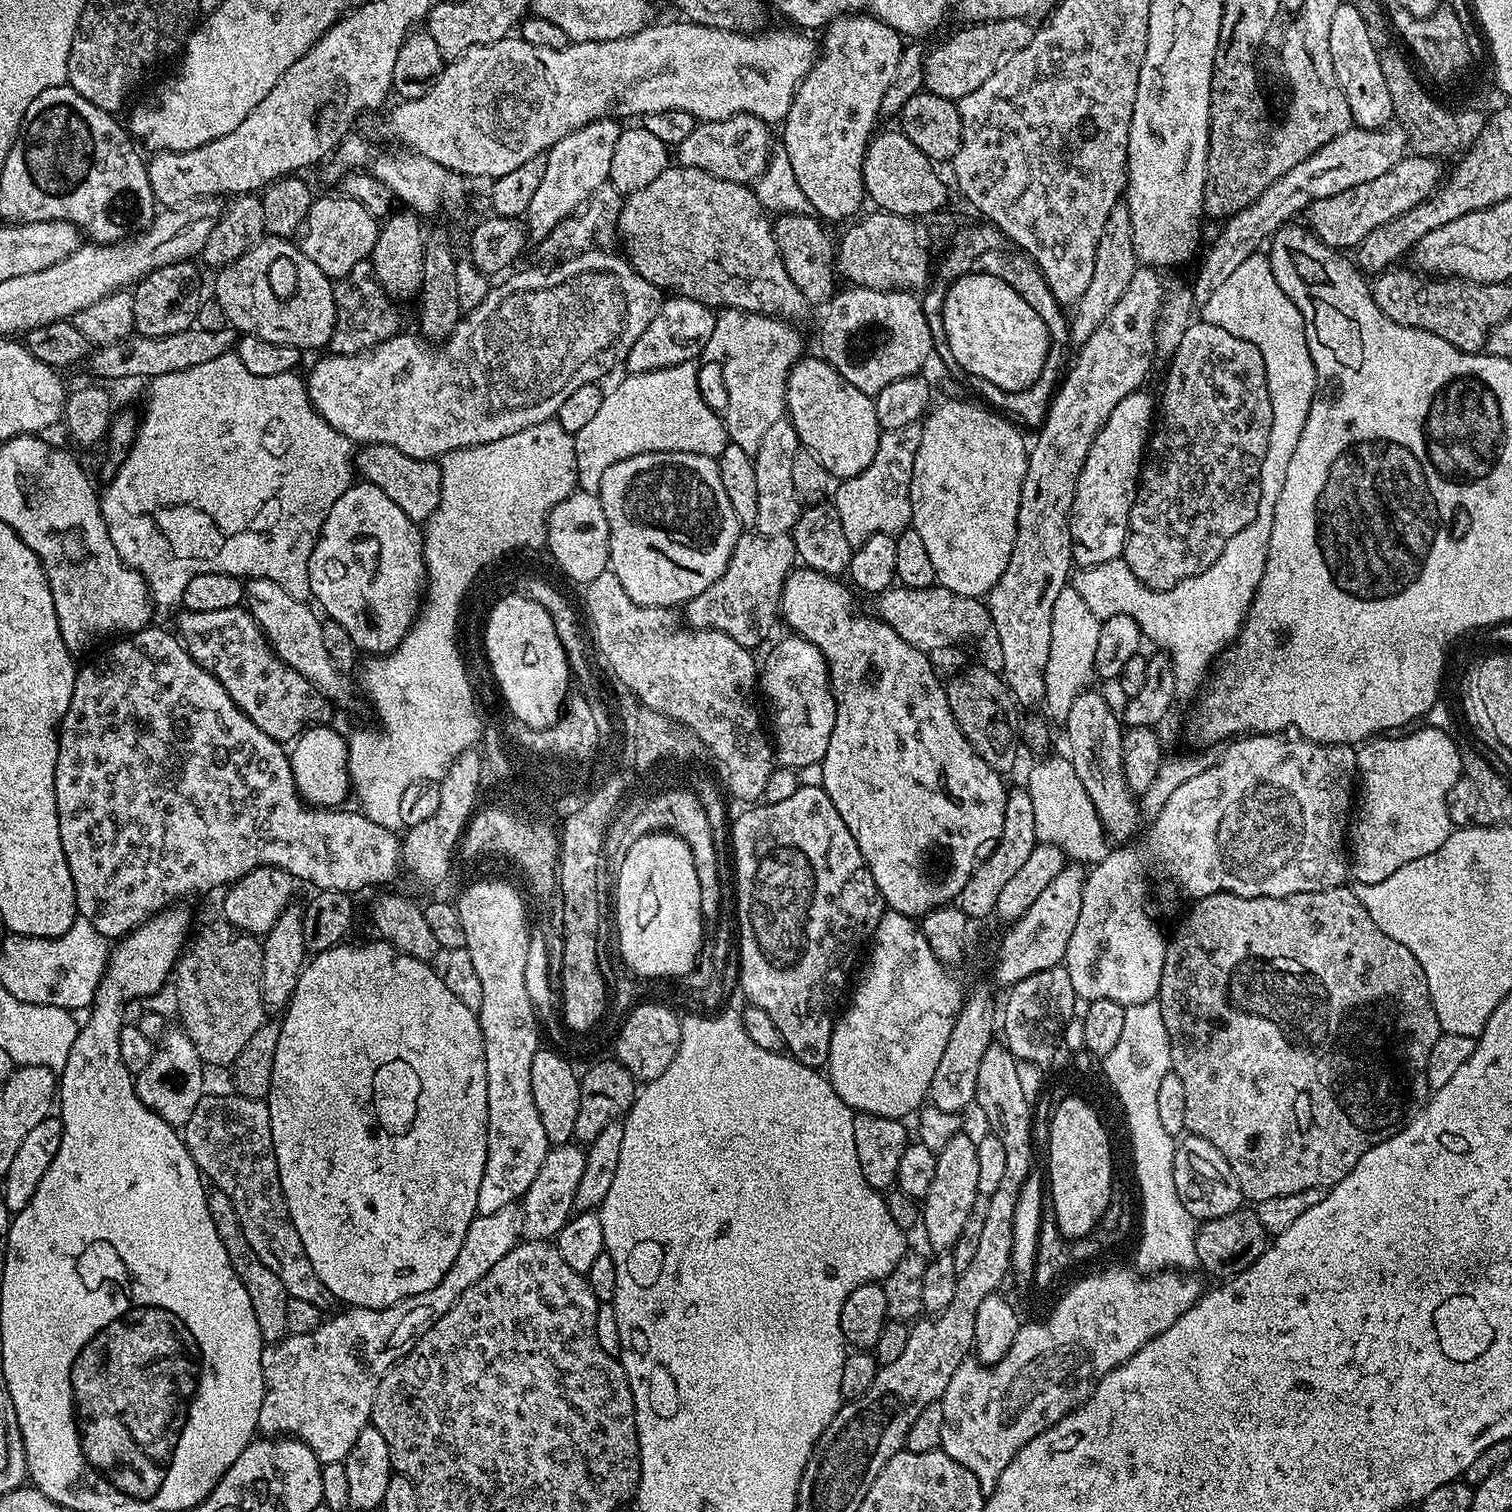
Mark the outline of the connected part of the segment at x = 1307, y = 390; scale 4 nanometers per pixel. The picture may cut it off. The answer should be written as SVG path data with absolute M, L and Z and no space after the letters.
M1258 251L1246 258L1246 262L1242 262L1242 266L1226 278L1224 285L1214 290L1214 294L1203 304L1202 312L1203 323L1222 326L1222 330L1234 334L1234 338L1246 338L1246 342L1254 342L1254 346L1258 346L1270 390L1272 421L1268 445L1274 452L1280 452L1280 456L1291 458L1302 439L1302 429L1310 414L1316 393L1316 371L1310 358L1310 346L1306 342L1302 314L1298 314L1298 306L1290 302L1282 286L1278 286L1278 278L1274 278L1267 255Z

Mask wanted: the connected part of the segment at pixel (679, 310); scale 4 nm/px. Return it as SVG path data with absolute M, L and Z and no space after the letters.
M669 295L661 303L658 314L654 314L650 326L642 330L638 342L634 342L634 346L630 346L626 353L627 371L632 374L653 372L678 366L682 362L695 361L703 353L706 342L710 342L710 334L714 334L716 318L717 313L702 302L694 302L685 296Z

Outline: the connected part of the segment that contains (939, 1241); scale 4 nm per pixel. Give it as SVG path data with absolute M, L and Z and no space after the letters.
M959 1131L936 1153L934 1182L930 1182L930 1190L922 1201L922 1229L936 1254L951 1250L954 1242L958 1242L958 1234L962 1234L962 1225L978 1195L978 1150L976 1140L966 1132Z

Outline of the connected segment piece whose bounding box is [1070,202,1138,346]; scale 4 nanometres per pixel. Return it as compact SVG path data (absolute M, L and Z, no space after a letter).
M1121 202L1110 210L1110 218L1106 218L1106 226L1102 226L1102 238L1098 238L1098 254L1094 254L1094 275L1090 277L1090 286L1086 286L1086 294L1082 294L1076 312L1071 313L1071 343L1079 346L1102 326L1102 318L1114 310L1118 298L1122 298L1126 286L1130 286L1130 278L1134 278L1134 270L1138 266L1134 250L1134 234L1130 228L1130 210L1127 203Z

